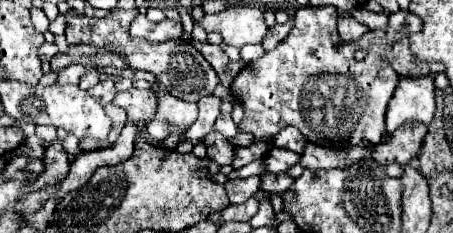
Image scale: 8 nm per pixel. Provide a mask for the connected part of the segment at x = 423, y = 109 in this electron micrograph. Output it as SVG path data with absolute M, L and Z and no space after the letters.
M401 76L387 110L387 132L395 132L407 120L429 124L435 112L433 76Z

